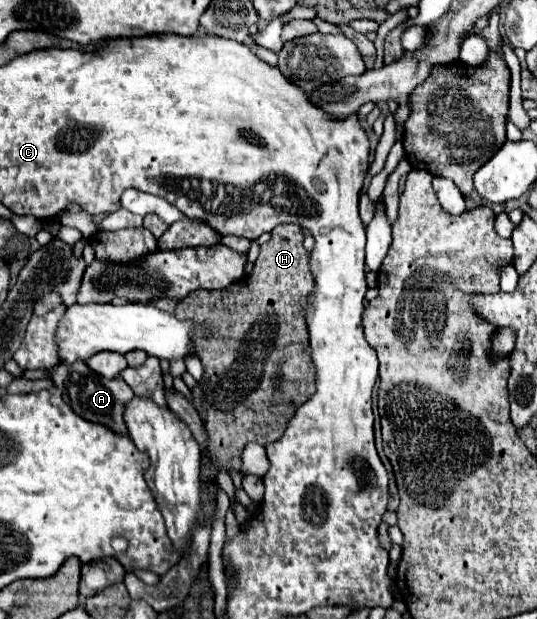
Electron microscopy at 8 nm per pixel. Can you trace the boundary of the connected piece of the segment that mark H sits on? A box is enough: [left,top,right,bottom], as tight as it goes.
[177,225,315,521]

